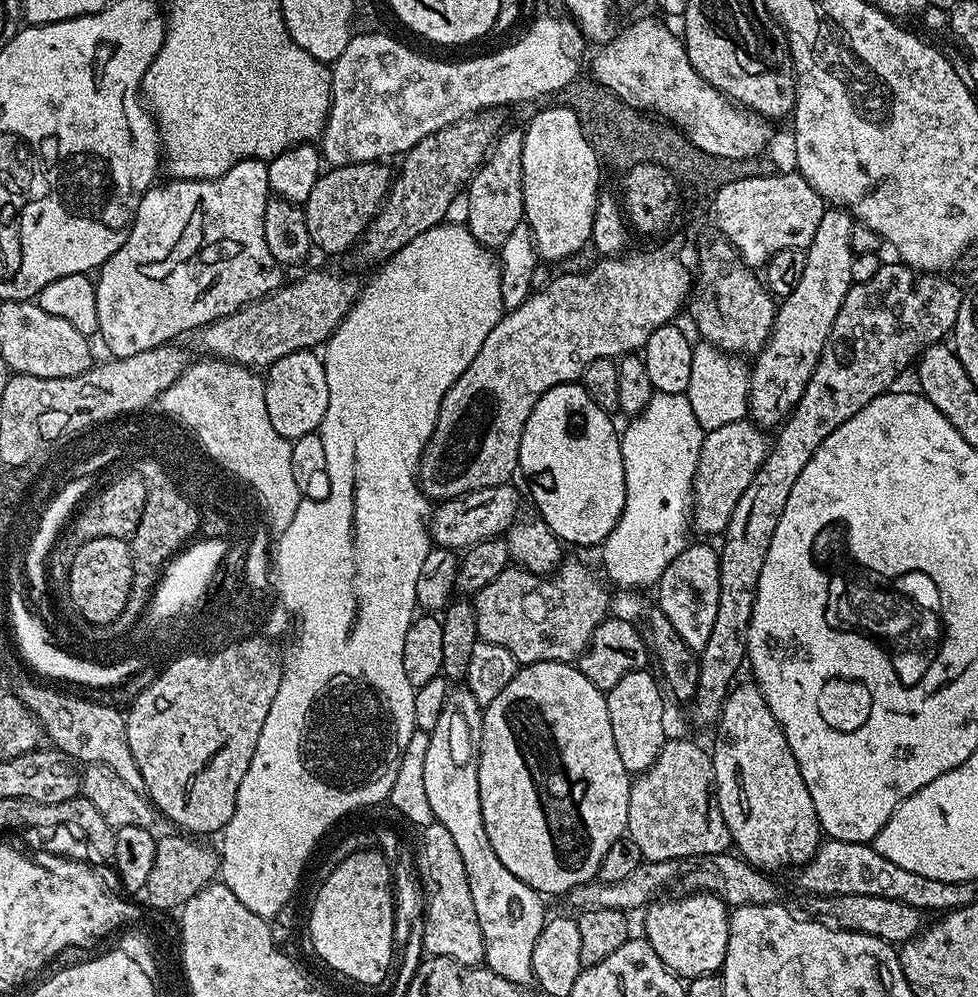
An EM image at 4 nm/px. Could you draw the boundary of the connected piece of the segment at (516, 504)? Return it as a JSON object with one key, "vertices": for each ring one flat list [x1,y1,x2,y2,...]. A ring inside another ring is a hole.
{"vertices":[[511,483,479,488,464,496,454,496,431,509,430,535,433,545,453,550,473,548,479,540,503,537,520,512,520,492]]}

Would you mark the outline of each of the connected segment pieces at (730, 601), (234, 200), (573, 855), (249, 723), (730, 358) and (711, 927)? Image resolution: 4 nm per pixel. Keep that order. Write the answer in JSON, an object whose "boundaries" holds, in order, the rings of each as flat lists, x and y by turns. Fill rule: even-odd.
{"boundaries":[[[903,262,895,263,881,263,877,273,868,282,853,283,852,289,842,302,842,310,838,310,838,318,834,318,834,326,826,338,826,346,822,350,814,374,808,379,802,398,788,413,788,419,779,425,768,455,754,474,753,481,746,487,745,493,738,499,737,505,734,506,734,514,730,514,730,522,722,533,724,545,719,545,718,548,720,554,718,618,714,618,710,639,698,654,696,694,690,701,692,720,696,724,715,725,720,719,724,700,733,687,732,679,739,674,740,667,742,669,745,667,748,654,748,627,756,601,758,578,762,574,764,559,770,550,770,538,774,538,774,530,778,530,782,510,786,510,786,498,790,498,790,490,794,490,798,474,806,470,806,462,810,462,821,442,834,430,838,430,838,426,842,426,846,418,858,414,862,406,889,391,895,385,892,383,907,370,908,363,910,368,913,361,931,344,939,344,945,338,951,337,952,327,958,318,962,288,952,280,940,280,944,278,918,278,916,269,909,268]],[[243,160,213,180,172,178,167,182,169,184,157,183,148,189,126,242,98,269,94,280,98,336,116,358,154,350,175,341,175,336,183,332,195,333,218,318,226,318,268,296,281,287,285,279,285,269,270,254,263,234,263,214,270,199,265,161]],[[538,662,523,665,510,686,483,712,478,724,478,786,482,822,494,854,498,854,502,866,514,878,522,878,526,886,545,897,563,897,581,884,595,881,606,850,628,831,633,782,626,766,622,766,622,758,618,758,618,746,614,746,607,695,599,692,575,663],[526,696,548,704,548,718,556,724,556,736,552,740,554,752,550,754,554,756,550,760,552,768,546,768,546,780,538,782,542,786,537,791,532,789,534,782,530,782,519,754,513,751,511,755,496,757,498,742,492,737,492,720,500,720,508,702],[509,762,514,774,508,774],[492,780,499,780,513,792,508,800,512,808,499,808,492,801],[532,799,540,801,535,804],[519,804,520,808,516,808]],[[252,641,233,649,232,653,224,653,223,657,180,660,168,669,163,680,158,680,155,688,138,694,135,712,131,720,124,722,126,738,130,742,130,754,134,754,134,762,138,762,144,792,163,819,165,816,173,820,180,827,177,829,188,834,223,833,234,814,238,786,242,786,250,758,254,758,262,722,266,722,266,714,270,714,270,702,274,702,283,676,267,645]],[[700,342,693,347,690,362,690,386,687,398,690,410,694,410,694,418,705,430,726,426,729,422,738,421,747,415,749,373,730,352,707,342]],[[693,891,681,896,681,900,656,900,643,909,643,939,654,946,654,954,662,958,664,965,685,981,719,973,726,958,730,909,708,892]]]}

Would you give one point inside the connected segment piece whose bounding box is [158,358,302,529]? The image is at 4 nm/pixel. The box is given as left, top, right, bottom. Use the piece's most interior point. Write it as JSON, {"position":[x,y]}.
{"position":[226,403]}

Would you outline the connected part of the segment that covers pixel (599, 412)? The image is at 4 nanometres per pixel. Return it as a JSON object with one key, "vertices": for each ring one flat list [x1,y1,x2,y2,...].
{"vertices":[[583,383,559,384,542,398,530,410,526,426,522,430,520,443,521,473,528,475,532,483,532,500,536,503,539,519,561,542,568,544,593,544,599,546,616,528,618,518,626,502,626,478,622,466,620,432,612,425,613,417,596,405,594,398,584,388]]}

